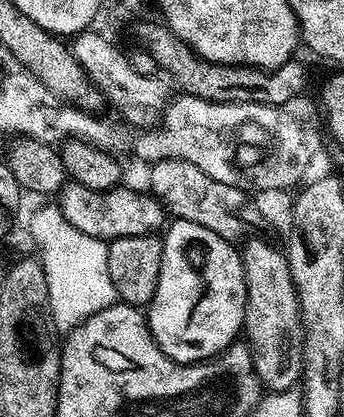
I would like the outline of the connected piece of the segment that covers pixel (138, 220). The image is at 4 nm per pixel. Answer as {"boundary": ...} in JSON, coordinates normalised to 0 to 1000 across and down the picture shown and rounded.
{"boundary":[[[221,436],[192,439],[172,463],[177,511],[241,561],[299,578],[343,576],[360,566],[442,566],[483,544],[485,501],[430,458],[395,460],[387,451],[343,446],[311,460],[265,456]]]}

